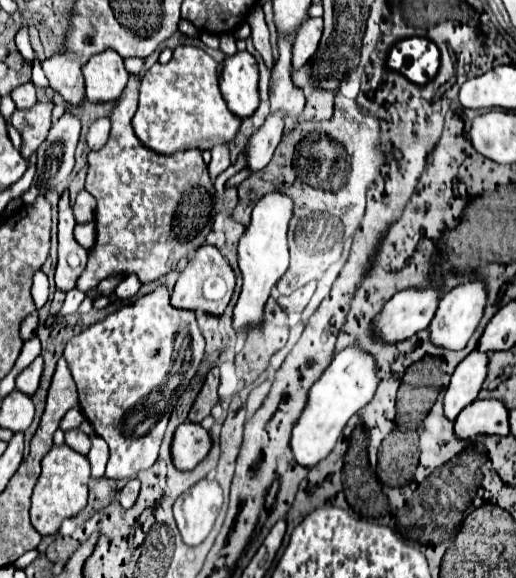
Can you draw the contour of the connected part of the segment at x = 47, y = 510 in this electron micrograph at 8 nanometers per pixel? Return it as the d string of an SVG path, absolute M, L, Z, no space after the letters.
M66 445L52 447L50 453L42 459L42 475L34 487L30 521L40 535L54 535L60 529L60 523L68 517L78 515L88 501L88 481L90 481L90 463L84 455L78 455Z

